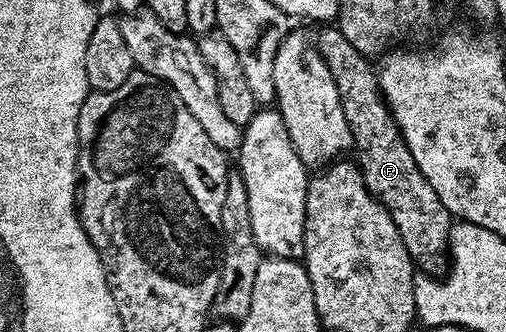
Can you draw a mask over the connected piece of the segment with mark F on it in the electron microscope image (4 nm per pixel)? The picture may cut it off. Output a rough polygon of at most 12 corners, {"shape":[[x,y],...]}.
{"shape":[[319,28],[364,188],[440,277],[454,216],[422,177],[369,56]]}

